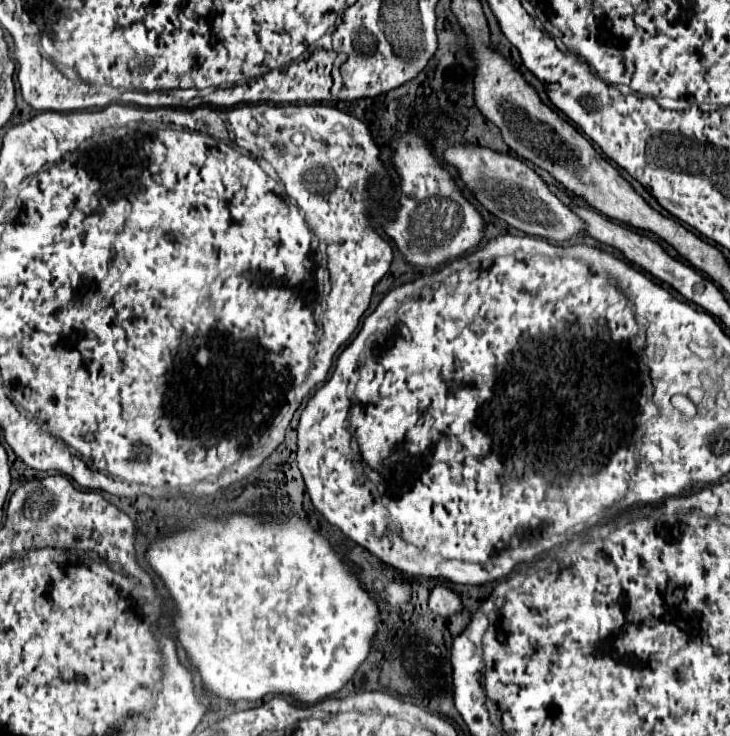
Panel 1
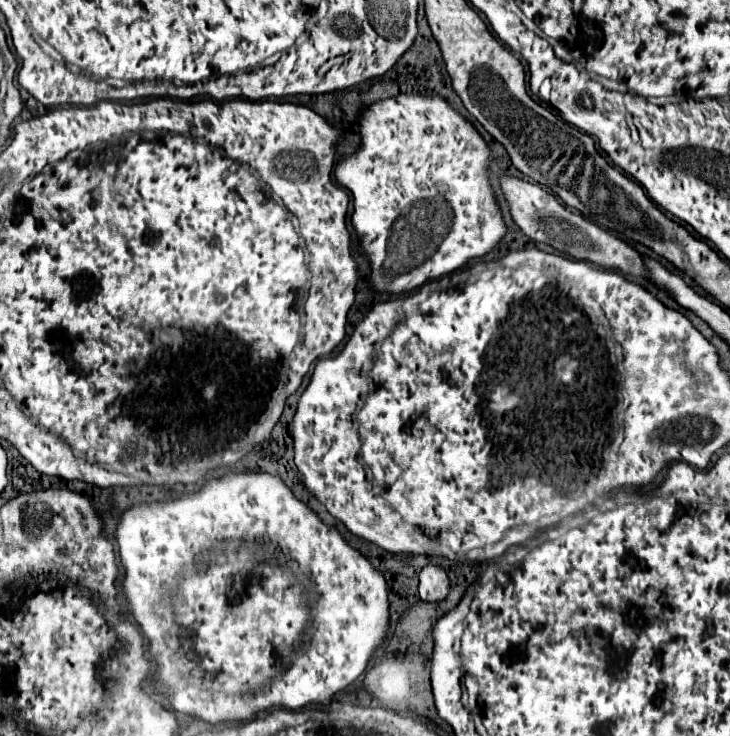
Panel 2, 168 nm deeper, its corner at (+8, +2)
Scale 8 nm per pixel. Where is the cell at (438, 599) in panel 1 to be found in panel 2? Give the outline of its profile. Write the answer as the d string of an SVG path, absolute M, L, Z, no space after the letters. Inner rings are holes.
M428 564L420 572L418 596L422 602L442 602L450 592L450 582L440 566Z

